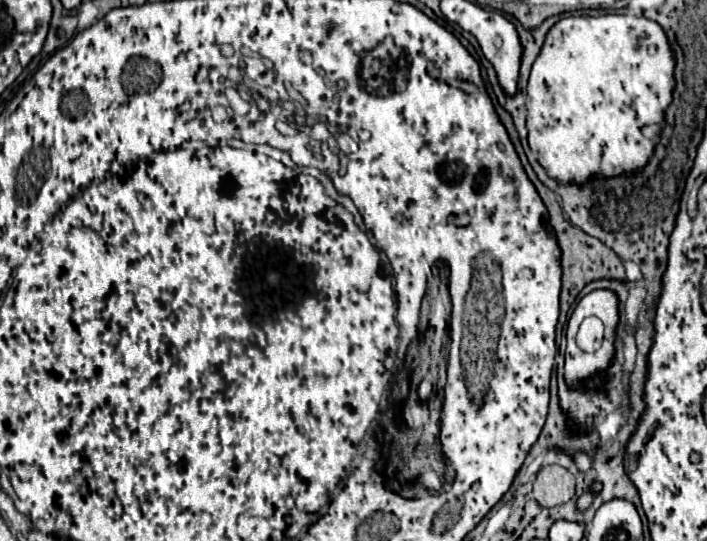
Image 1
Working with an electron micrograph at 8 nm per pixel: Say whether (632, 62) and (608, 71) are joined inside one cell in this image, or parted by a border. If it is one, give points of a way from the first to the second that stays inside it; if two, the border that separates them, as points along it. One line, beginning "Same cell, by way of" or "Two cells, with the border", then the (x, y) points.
Same cell, by way of (619, 64)

